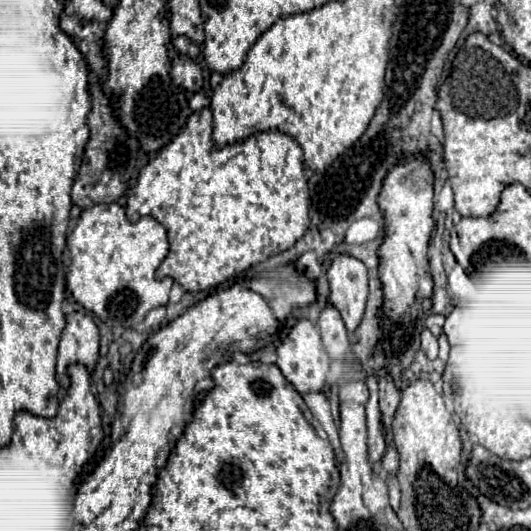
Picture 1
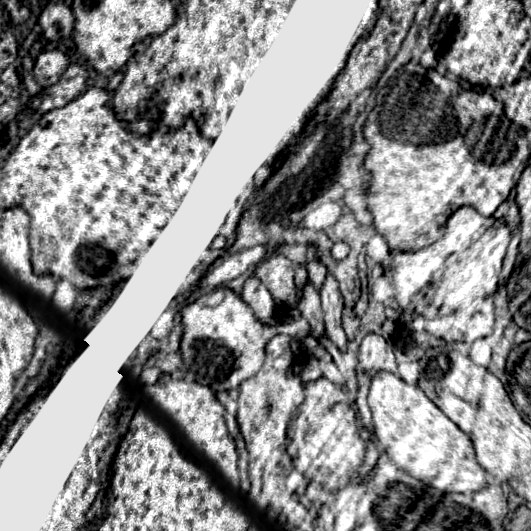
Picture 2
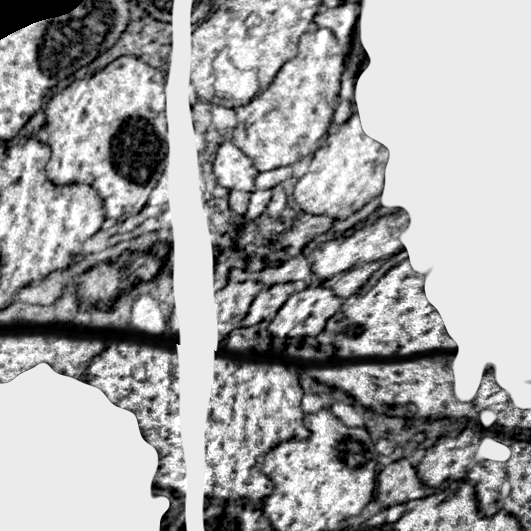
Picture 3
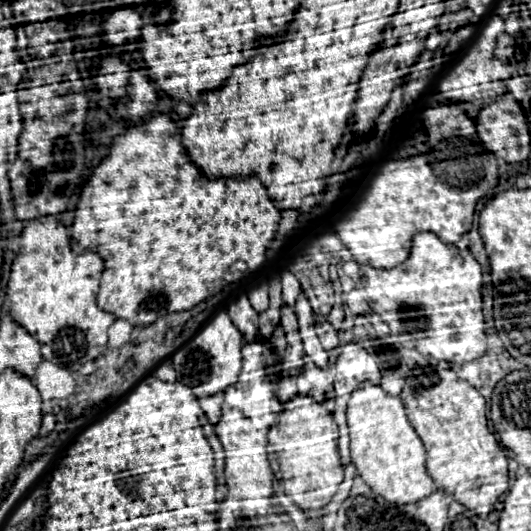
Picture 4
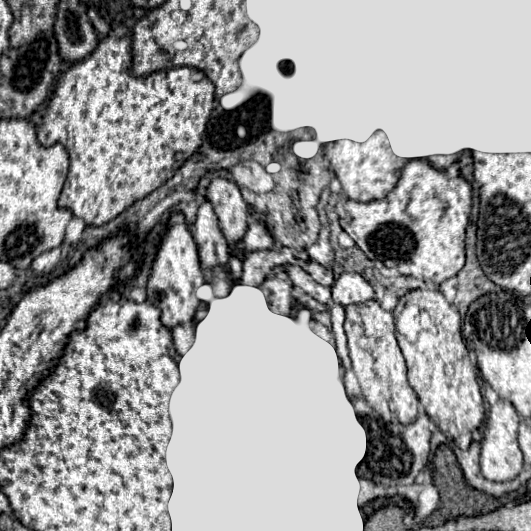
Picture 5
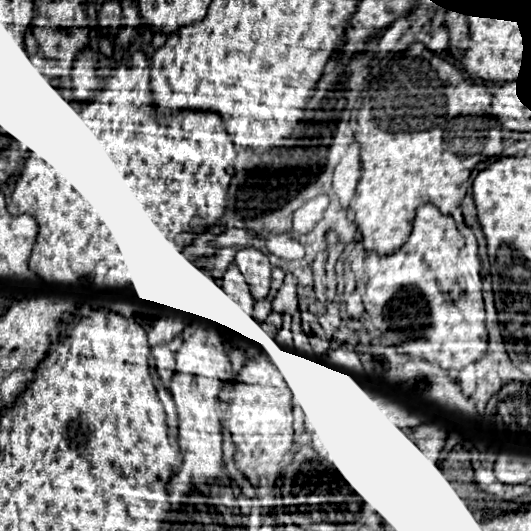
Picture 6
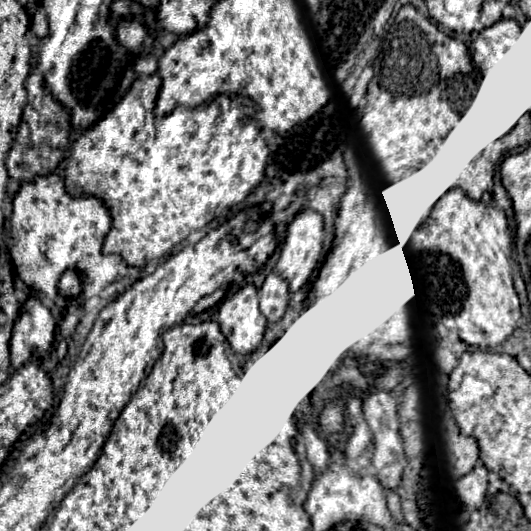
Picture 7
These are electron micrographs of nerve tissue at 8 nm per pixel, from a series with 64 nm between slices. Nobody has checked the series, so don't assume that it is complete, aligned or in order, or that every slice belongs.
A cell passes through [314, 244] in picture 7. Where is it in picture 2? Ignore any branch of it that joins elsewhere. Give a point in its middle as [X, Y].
[277, 272]

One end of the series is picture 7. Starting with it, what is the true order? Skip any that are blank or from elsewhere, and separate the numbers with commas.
7, 1, 3, 5, 6, 4, 2

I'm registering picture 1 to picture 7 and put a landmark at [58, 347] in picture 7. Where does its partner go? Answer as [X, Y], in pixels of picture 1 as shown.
[105, 374]

